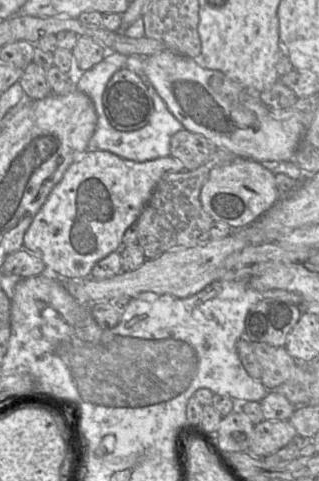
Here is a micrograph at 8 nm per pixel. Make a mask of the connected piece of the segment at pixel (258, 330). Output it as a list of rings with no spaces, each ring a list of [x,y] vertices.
[[[263,299],[249,310],[244,337],[250,342],[285,346],[301,315],[301,306],[278,299]]]

